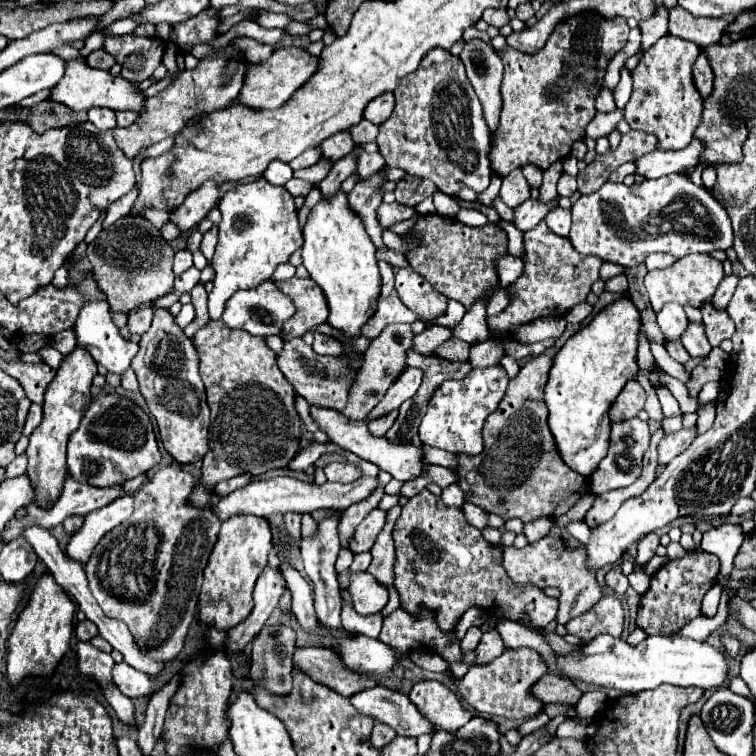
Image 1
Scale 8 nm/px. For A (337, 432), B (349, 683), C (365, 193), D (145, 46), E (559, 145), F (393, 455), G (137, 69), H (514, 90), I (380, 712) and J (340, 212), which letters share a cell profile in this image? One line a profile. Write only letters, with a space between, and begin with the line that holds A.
A F
B
C
D G
E H
I
J

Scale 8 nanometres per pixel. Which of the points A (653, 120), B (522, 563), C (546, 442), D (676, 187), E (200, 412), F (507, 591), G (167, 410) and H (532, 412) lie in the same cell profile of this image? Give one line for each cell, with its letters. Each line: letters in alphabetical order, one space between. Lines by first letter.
A
B
C H
D
E G
F

